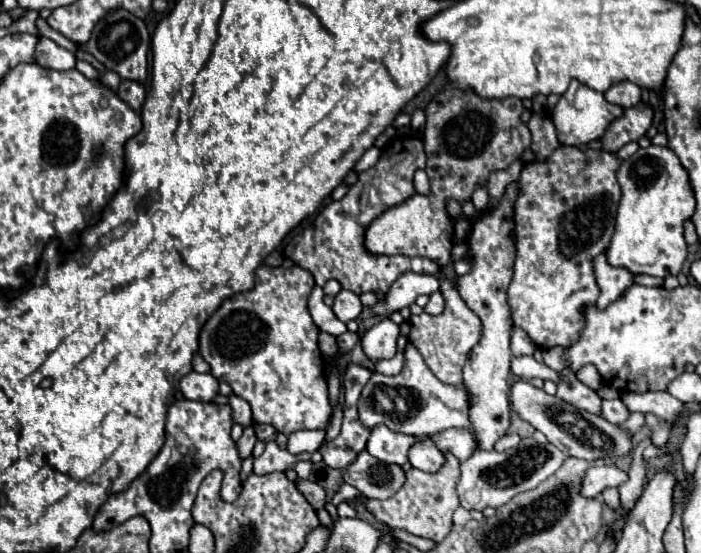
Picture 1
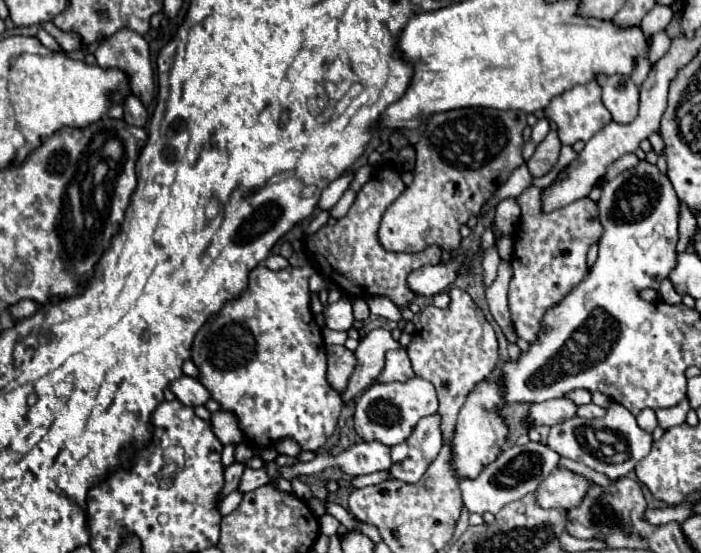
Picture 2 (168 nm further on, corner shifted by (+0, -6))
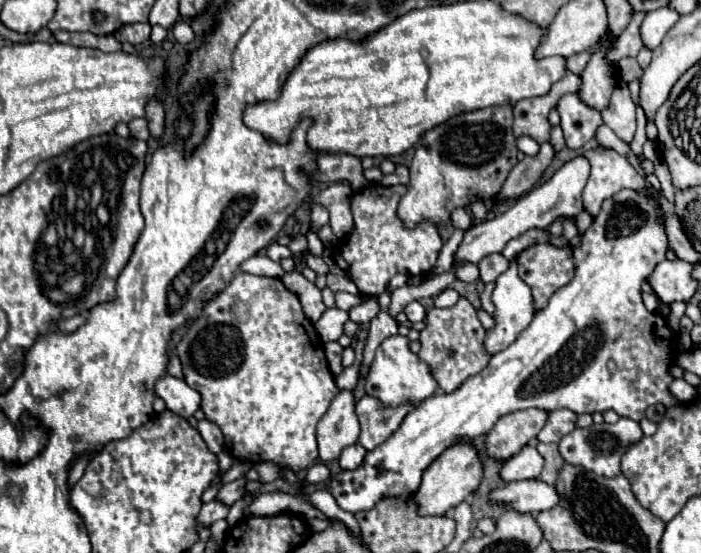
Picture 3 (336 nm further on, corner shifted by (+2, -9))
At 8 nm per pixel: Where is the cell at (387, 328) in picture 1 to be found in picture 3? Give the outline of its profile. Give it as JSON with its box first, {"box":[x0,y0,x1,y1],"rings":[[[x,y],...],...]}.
{"box":[317,390,359,462],"rings":[[[341,390],[317,424],[319,458],[323,462],[337,460],[341,450],[355,444],[357,438],[359,422],[355,414],[355,394],[353,390]]]}

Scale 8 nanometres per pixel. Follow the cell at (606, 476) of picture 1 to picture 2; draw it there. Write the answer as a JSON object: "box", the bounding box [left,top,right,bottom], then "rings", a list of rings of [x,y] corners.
{"box":[535,469,591,511],"rings":[[[555,469],[555,473],[547,475],[539,489],[535,489],[535,501],[543,509],[561,509],[567,511],[583,499],[587,489],[591,487],[591,481],[585,477],[571,473],[567,469]]]}

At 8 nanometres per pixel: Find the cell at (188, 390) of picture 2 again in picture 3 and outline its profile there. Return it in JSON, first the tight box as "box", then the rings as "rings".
{"box":[155,374,201,416],"rings":[[[165,374],[157,384],[155,384],[155,394],[161,396],[171,412],[177,412],[179,416],[193,416],[195,410],[201,404],[201,394],[187,386],[185,380],[175,378]]]}

